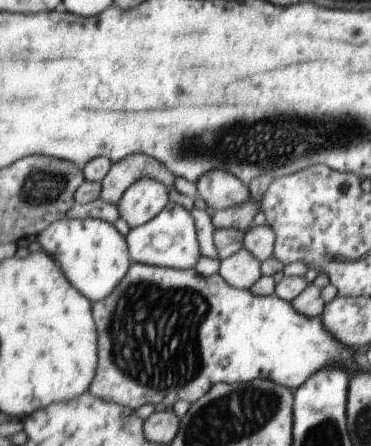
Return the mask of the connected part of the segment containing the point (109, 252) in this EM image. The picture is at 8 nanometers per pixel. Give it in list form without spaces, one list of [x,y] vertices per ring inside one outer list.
[[[65,218],[55,221],[43,231],[43,234],[38,234],[37,241],[40,243],[41,248],[47,250],[58,262],[58,265],[62,267],[69,282],[74,284],[77,290],[82,291],[93,303],[111,296],[115,292],[115,288],[118,288],[123,283],[123,280],[127,277],[127,272],[129,272],[133,264],[126,236],[119,232],[114,223],[101,219]]]

